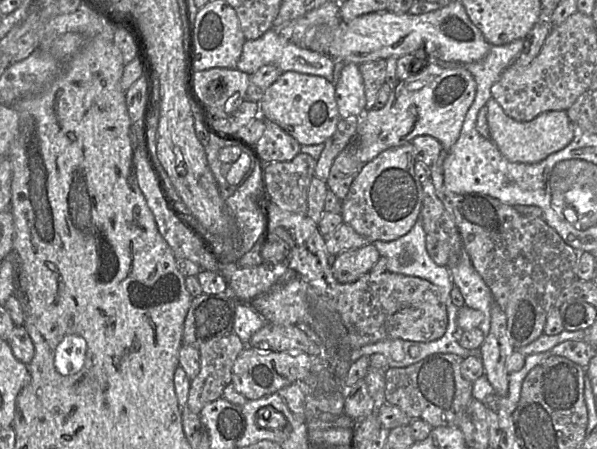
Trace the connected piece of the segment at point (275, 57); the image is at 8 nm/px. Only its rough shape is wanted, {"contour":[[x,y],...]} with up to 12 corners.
{"contour":[[270,29],[247,40],[236,69],[264,65],[335,83],[345,62]]}

